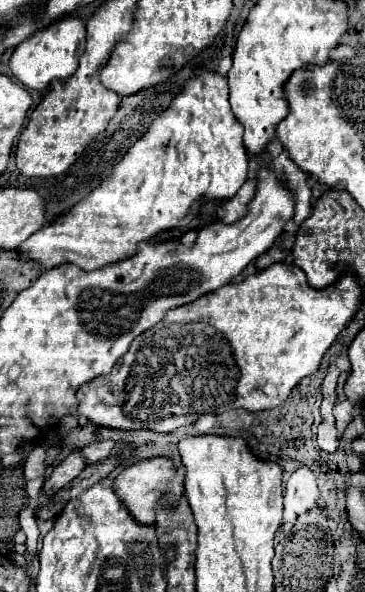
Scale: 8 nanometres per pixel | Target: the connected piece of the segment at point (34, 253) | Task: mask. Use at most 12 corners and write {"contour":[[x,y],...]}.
{"contour":[[226,75],[188,79],[112,175],[18,247],[44,269],[132,257],[248,153]]}

